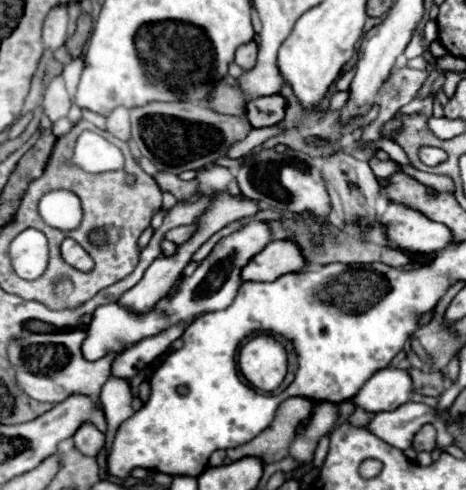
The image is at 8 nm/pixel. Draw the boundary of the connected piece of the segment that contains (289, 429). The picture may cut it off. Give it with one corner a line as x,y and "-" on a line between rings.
288,398
280,404
274,422
260,432
254,440
228,450
228,458
232,462
254,456
260,458
264,464
278,462
288,456
292,446
292,438
296,438
296,428
300,422
312,416
312,400
308,398

